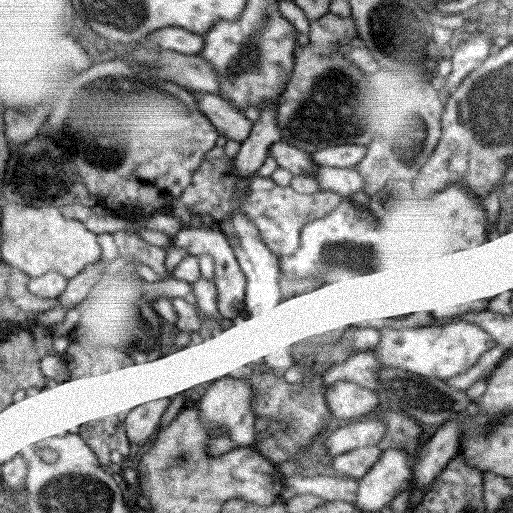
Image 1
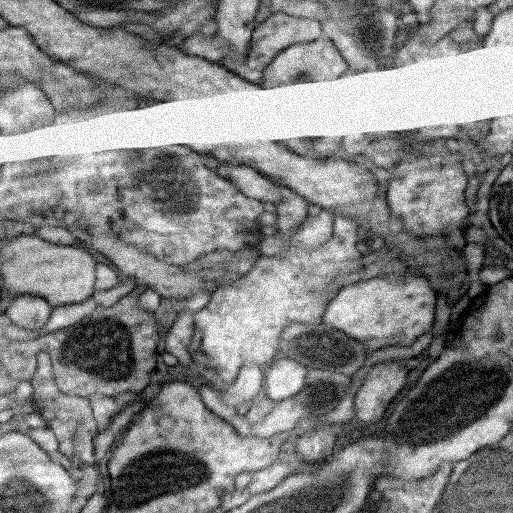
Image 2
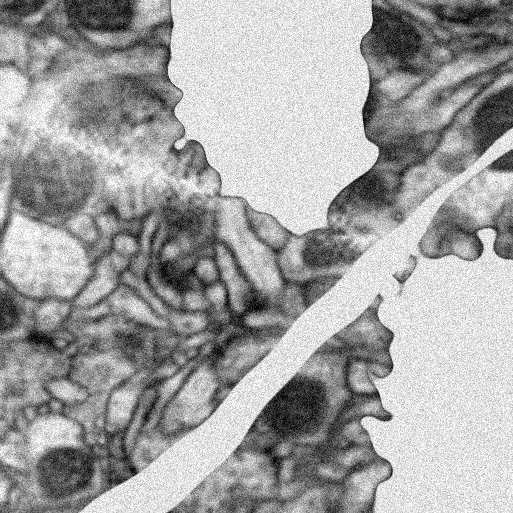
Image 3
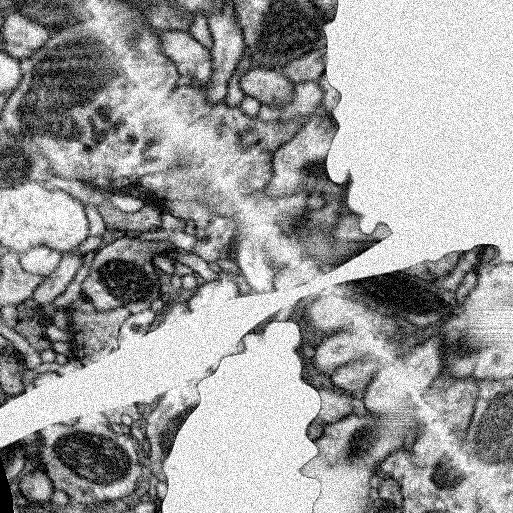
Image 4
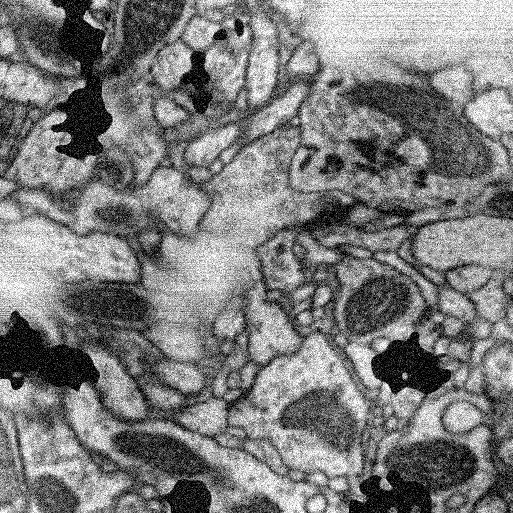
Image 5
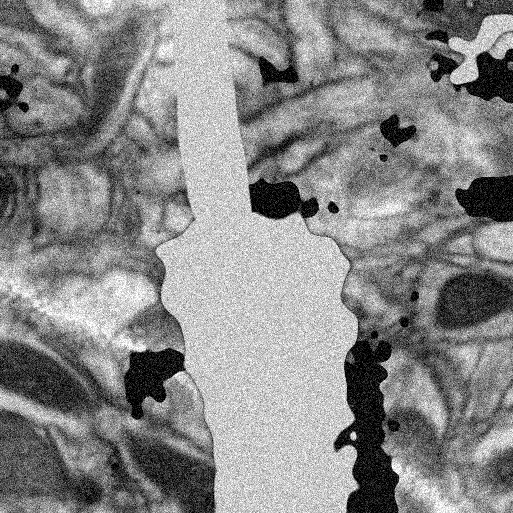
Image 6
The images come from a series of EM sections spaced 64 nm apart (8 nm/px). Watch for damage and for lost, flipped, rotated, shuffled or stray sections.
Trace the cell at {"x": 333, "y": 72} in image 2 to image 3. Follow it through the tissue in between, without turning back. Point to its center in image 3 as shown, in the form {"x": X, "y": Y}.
{"x": 401, "y": 81}

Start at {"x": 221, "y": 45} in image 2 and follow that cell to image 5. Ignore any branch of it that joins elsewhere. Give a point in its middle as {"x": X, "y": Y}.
{"x": 303, "y": 63}

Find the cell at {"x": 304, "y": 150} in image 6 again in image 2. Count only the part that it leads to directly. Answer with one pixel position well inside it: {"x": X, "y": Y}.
{"x": 254, "y": 186}

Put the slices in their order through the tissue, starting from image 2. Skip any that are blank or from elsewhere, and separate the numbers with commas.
2, 6, 5, 4, 1, 3

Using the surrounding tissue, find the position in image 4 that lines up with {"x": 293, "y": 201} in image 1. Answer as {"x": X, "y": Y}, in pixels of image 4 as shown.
{"x": 263, "y": 132}

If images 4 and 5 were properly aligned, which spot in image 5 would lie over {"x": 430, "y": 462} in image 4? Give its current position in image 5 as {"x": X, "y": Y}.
{"x": 77, "y": 486}

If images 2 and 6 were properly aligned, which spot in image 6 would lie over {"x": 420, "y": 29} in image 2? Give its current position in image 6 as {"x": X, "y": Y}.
{"x": 62, "y": 89}

